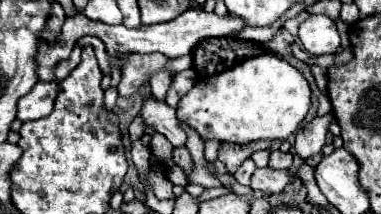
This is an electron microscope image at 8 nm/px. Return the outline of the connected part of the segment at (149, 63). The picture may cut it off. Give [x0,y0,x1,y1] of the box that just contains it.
[117,53,171,95]

